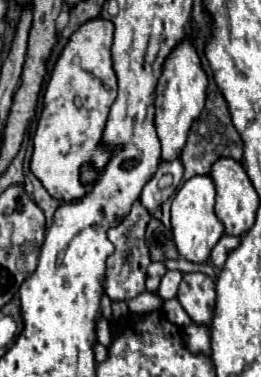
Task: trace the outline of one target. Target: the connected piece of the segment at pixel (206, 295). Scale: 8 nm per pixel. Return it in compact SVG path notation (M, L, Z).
M183 273L177 299L195 323L211 323L215 305L215 283L211 277L205 273Z

